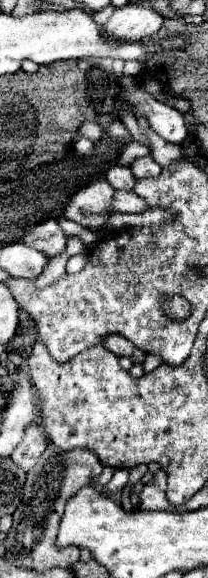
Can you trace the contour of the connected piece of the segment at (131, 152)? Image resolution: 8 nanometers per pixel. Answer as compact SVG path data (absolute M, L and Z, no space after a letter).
M131 142L131 144L127 144L127 148L123 150L123 154L121 154L121 158L119 158L119 164L131 166L137 158L143 158L143 156L149 156L147 146L143 146L143 144L139 144L139 142Z

